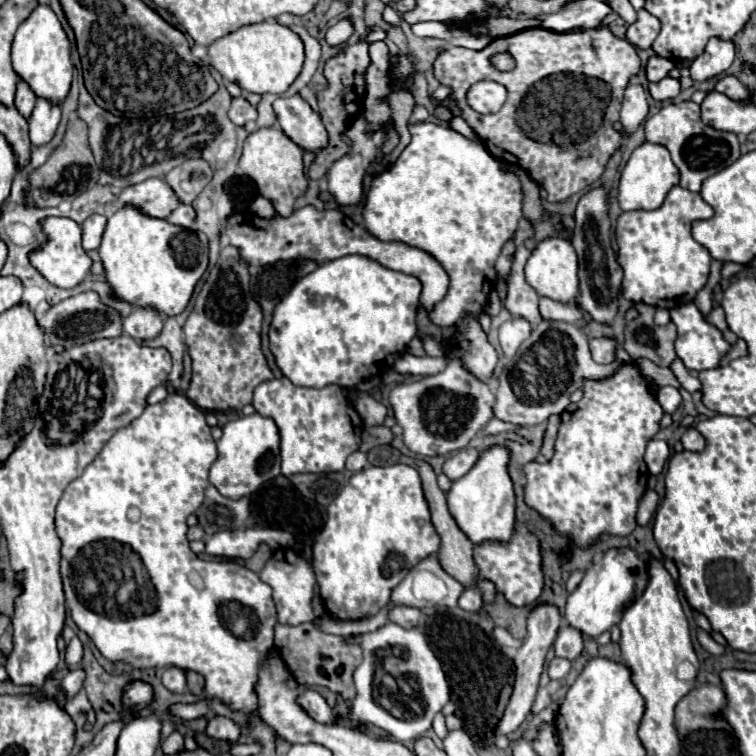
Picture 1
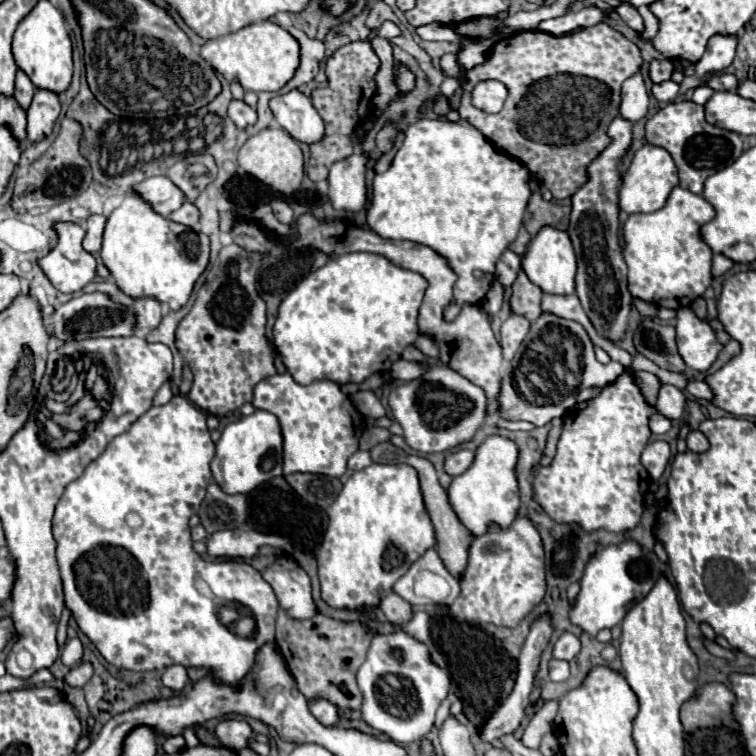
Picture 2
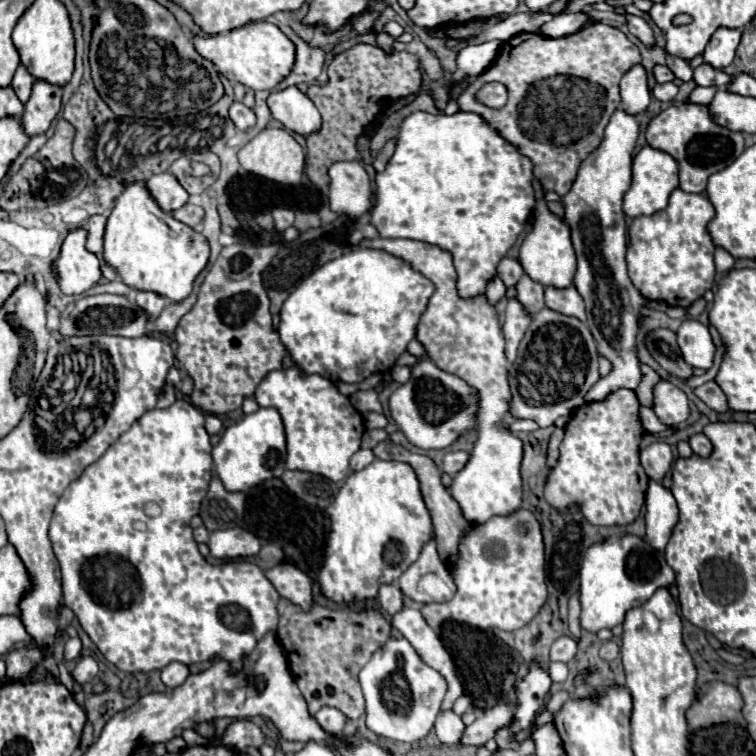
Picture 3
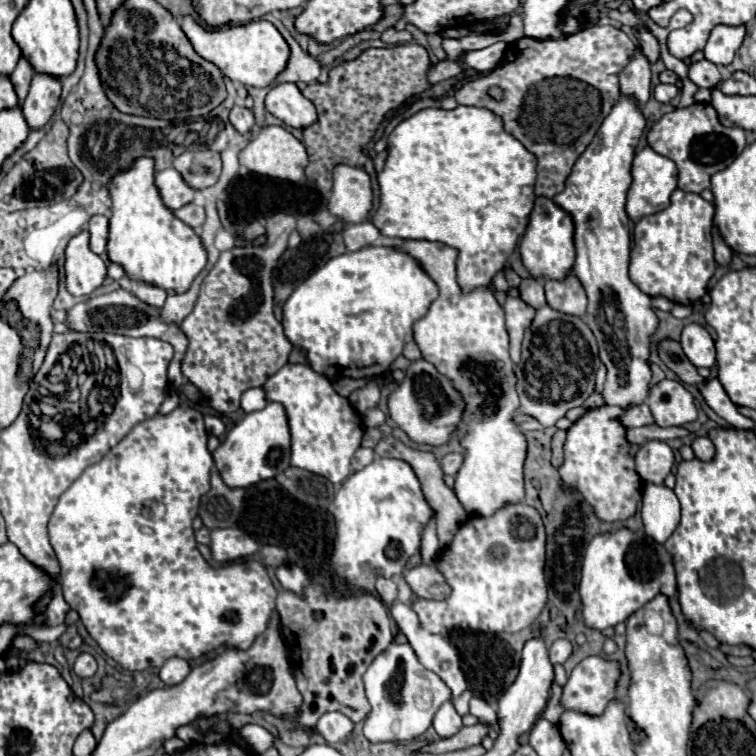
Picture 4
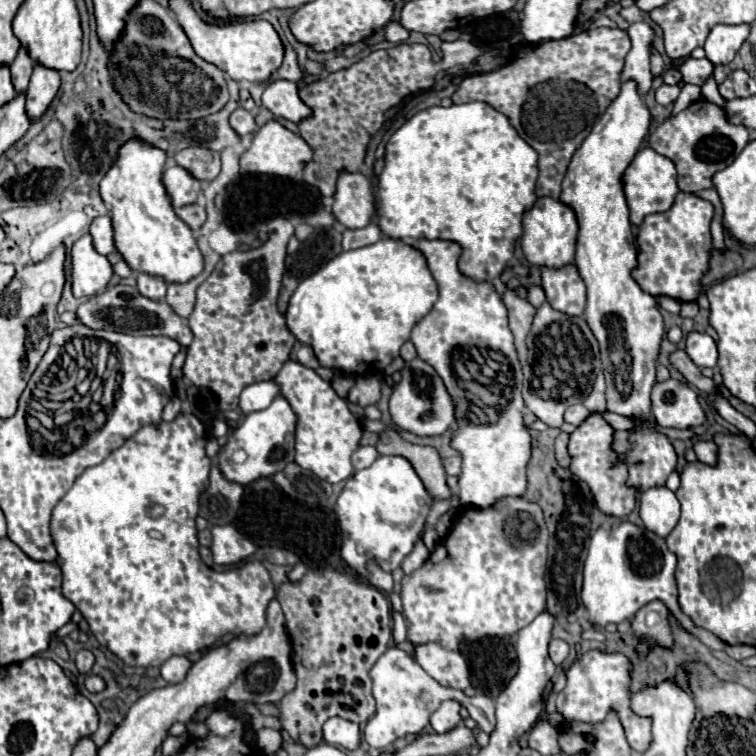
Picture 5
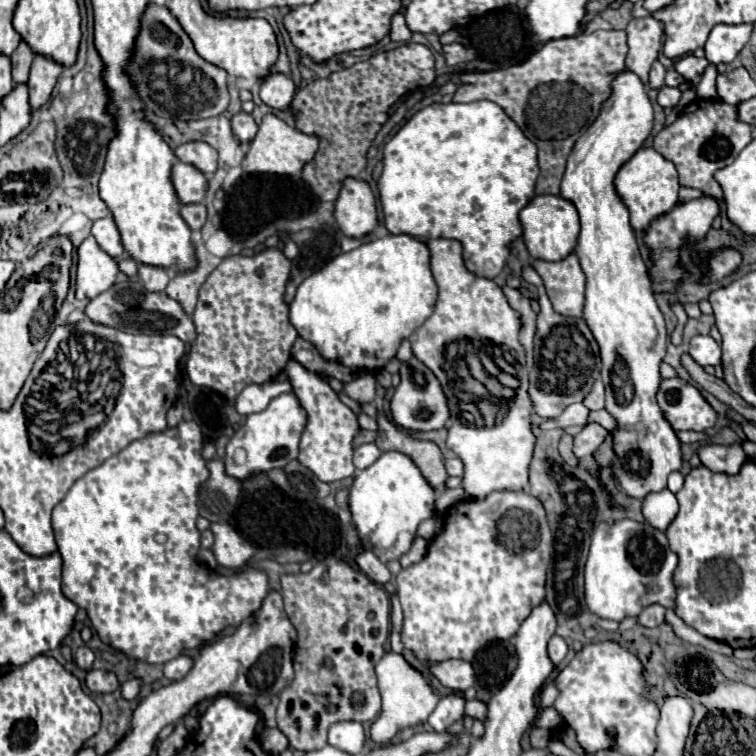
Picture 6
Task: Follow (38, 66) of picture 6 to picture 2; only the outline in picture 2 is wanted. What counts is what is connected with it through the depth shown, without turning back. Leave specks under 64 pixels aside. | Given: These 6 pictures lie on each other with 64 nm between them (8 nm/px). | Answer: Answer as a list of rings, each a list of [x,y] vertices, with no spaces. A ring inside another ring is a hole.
[[[36,88],[36,94],[26,114],[28,114],[28,126],[26,126],[28,140],[36,142],[46,138],[52,132],[56,118],[60,116],[58,94],[44,88]]]

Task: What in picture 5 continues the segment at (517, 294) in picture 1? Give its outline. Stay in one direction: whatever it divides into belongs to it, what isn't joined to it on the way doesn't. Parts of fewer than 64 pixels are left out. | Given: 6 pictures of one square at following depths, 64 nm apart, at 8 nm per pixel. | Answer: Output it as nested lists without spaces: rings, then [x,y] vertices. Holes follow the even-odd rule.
[[[528,286],[528,302],[534,308],[538,308],[544,300],[546,300],[546,296],[544,296],[544,290],[540,286]]]

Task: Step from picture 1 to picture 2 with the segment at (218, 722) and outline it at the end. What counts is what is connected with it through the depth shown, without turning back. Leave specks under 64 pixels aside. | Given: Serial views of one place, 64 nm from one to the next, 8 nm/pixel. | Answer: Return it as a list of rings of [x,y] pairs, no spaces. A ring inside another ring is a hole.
[[[222,720],[216,728],[216,736],[222,742],[222,746],[238,752],[254,742],[256,732],[244,720]]]

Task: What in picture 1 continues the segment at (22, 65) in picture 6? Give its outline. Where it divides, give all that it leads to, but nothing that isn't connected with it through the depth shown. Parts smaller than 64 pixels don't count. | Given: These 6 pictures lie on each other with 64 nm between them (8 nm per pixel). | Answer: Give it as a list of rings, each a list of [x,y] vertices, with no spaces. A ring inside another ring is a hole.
[[[20,80],[20,82],[18,82],[18,90],[16,90],[16,100],[14,100],[14,104],[16,104],[18,112],[20,112],[24,118],[30,118],[32,108],[34,108],[34,102],[36,102],[36,94],[32,92],[32,88],[30,88],[24,80]]]

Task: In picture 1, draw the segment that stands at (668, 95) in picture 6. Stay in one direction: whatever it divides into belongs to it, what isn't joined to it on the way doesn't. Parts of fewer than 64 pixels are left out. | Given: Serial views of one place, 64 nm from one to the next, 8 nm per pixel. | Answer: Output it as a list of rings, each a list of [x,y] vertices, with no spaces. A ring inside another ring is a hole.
[[[666,76],[664,80],[650,84],[650,94],[652,94],[654,100],[660,100],[660,102],[672,100],[672,98],[676,98],[680,94],[680,82]]]

